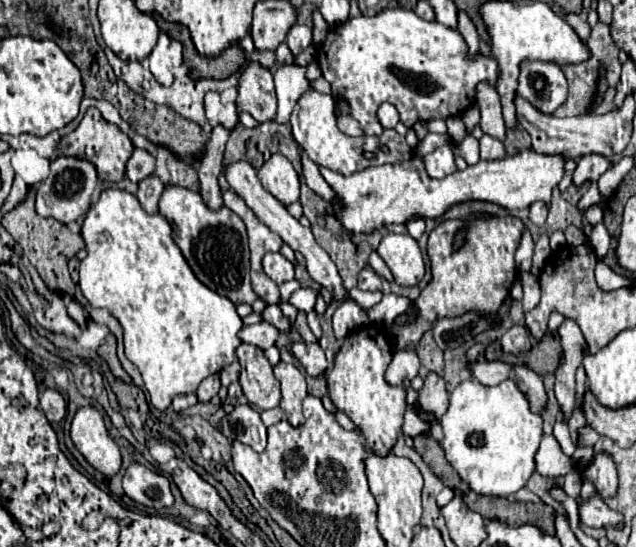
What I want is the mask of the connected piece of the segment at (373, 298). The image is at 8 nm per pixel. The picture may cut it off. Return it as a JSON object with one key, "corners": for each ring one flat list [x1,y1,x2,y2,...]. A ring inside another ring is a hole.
{"corners":[[356,287,354,291,356,291,356,293,352,293,352,295,356,295,356,297,352,297,352,299,356,299,356,303,358,303,360,307,364,307,364,309,374,307,374,305,382,299,382,293,380,293,380,291,376,291,376,293,366,293,366,291,360,291,358,287]]}

